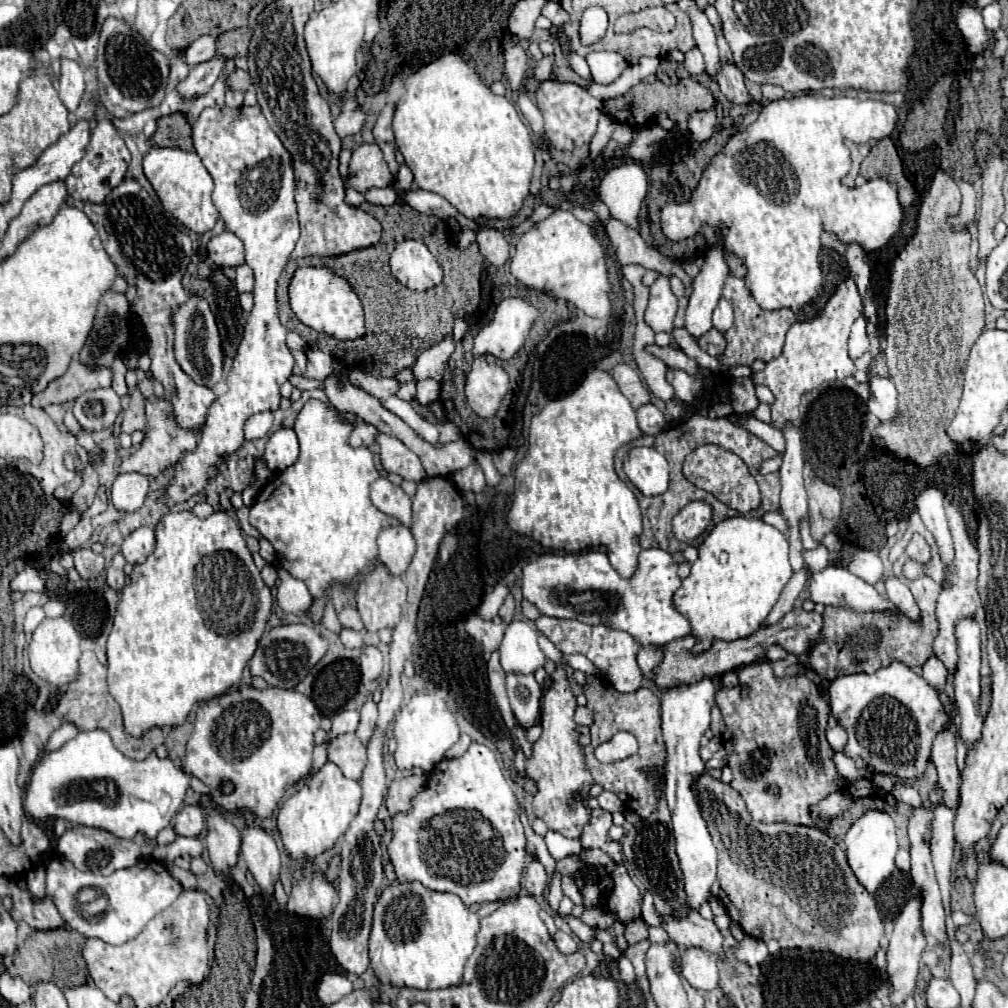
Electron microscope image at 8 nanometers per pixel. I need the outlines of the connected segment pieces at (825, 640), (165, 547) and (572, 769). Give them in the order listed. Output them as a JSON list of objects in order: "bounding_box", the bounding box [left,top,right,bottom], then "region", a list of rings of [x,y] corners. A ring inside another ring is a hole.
[{"bounding_box":[806,576,940,680],"region":[[[920,576],[914,580],[914,600],[922,608],[922,622],[916,624],[904,614],[872,614],[872,612],[852,612],[836,606],[828,606],[822,614],[822,640],[810,648],[806,654],[806,664],[822,680],[834,680],[844,674],[872,674],[882,666],[892,664],[894,660],[904,662],[910,668],[920,668],[932,652],[932,642],[938,634],[936,620],[936,600],[940,594],[940,584],[930,576]],[[928,612],[928,614],[926,614]]]},{"bounding_box":[106,512,272,738],"region":[[[170,512],[170,514],[166,514],[156,526],[156,550],[148,556],[148,560],[144,564],[134,566],[134,570],[130,574],[130,584],[126,584],[122,594],[120,594],[118,612],[116,612],[116,618],[114,618],[112,632],[108,636],[108,652],[106,652],[108,654],[108,690],[122,708],[124,730],[130,736],[138,738],[138,736],[144,736],[152,728],[180,726],[180,724],[186,722],[186,716],[190,714],[190,710],[196,702],[204,702],[204,700],[210,700],[214,696],[222,696],[234,684],[238,684],[242,680],[244,666],[254,656],[258,640],[266,630],[270,612],[272,612],[272,592],[264,584],[264,580],[260,578],[260,570],[256,568],[256,564],[254,564],[254,560],[252,560],[252,556],[246,548],[244,534],[242,534],[242,530],[240,530],[240,526],[236,524],[234,518],[230,518],[226,512],[214,512],[208,518],[198,518],[192,512]]]},{"bounding_box":[526,668,594,838],"region":[[[556,668],[552,674],[552,684],[544,692],[542,700],[542,736],[533,744],[533,752],[526,765],[526,775],[534,779],[538,794],[534,796],[534,812],[542,818],[550,830],[562,832],[568,838],[580,838],[584,824],[590,818],[590,810],[578,802],[578,796],[588,796],[588,788],[594,784],[590,772],[584,766],[584,752],[578,744],[576,724],[572,720],[576,710],[576,700],[570,690],[568,672],[564,668]],[[584,776],[584,784],[582,784]],[[576,794],[576,798],[574,798]]]}]

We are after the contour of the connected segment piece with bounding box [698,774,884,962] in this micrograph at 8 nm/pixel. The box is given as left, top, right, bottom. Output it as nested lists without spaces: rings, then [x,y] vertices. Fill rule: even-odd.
[[[704,774],[698,780],[698,802],[714,838],[714,846],[718,848],[718,898],[726,906],[730,918],[740,924],[748,936],[764,942],[774,938],[782,948],[824,950],[836,954],[838,958],[856,962],[868,962],[876,956],[884,936],[876,902],[856,880],[854,872],[846,864],[842,846],[834,838],[816,826],[754,822],[742,796],[732,786],[722,784],[710,774]]]

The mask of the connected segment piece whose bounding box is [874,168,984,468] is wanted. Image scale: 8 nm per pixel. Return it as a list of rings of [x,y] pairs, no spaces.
[[[942,168],[936,172],[932,186],[920,204],[918,228],[900,256],[894,260],[890,276],[890,294],[886,304],[886,364],[890,376],[898,390],[898,402],[902,418],[896,424],[878,424],[874,430],[876,444],[890,450],[898,458],[910,458],[920,466],[934,466],[944,454],[960,452],[958,446],[946,436],[946,426],[954,418],[962,396],[962,376],[964,364],[968,360],[968,350],[978,340],[984,328],[984,298],[980,284],[968,268],[970,258],[970,232],[952,230],[948,216],[960,212],[960,190],[954,178]]]

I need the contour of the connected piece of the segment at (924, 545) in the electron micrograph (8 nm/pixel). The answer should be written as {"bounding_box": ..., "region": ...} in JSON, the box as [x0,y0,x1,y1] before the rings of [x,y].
{"bounding_box":[908,534,930,562],"region":[[[914,534],[914,544],[910,544],[908,548],[912,552],[908,556],[914,556],[914,560],[922,560],[922,562],[930,560],[930,546],[928,546],[928,542],[920,534]]]}

